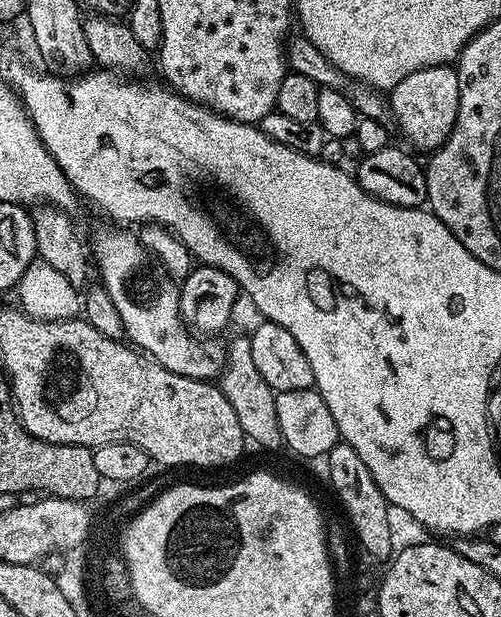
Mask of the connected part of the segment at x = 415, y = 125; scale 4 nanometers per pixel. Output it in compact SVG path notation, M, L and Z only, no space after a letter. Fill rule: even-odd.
M449 64L417 70L417 74L409 74L409 78L401 78L401 82L397 82L397 86L390 89L389 99L394 123L396 125L399 123L404 138L412 144L410 147L420 148L424 154L430 154L447 141L457 122L458 71Z

